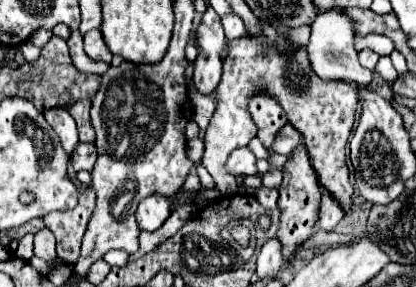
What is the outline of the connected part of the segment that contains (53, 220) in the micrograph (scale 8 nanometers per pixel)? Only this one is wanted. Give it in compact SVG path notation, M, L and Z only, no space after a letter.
M89 187L87 191L79 189L79 205L77 205L73 211L54 211L43 217L45 227L55 233L55 239L57 239L57 255L63 257L67 263L75 263L77 257L79 257L81 239L83 239L83 233L85 233L85 229L87 229L87 221L89 221L93 209L95 209L95 193L93 193L93 189Z

